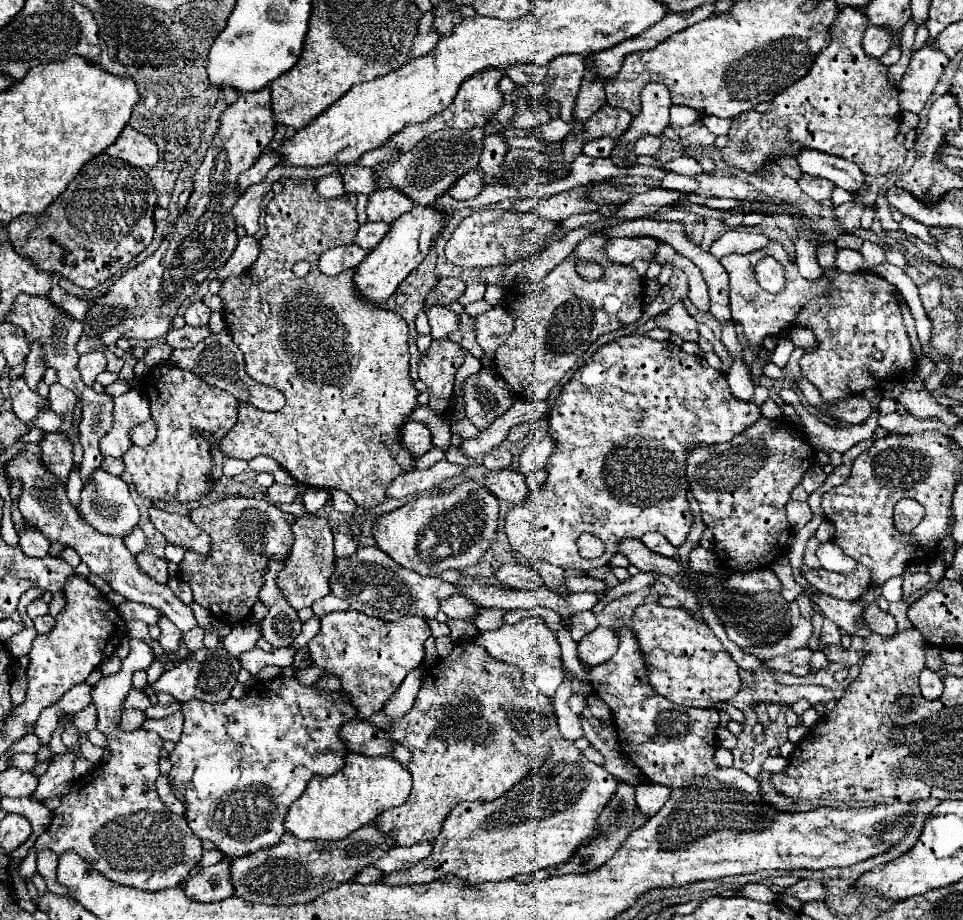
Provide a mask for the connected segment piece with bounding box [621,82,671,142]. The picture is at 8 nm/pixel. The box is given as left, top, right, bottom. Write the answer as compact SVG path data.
M647 84L641 92L641 114L633 118L629 130L621 136L623 142L635 142L647 134L661 134L669 124L671 98L669 90L663 84Z

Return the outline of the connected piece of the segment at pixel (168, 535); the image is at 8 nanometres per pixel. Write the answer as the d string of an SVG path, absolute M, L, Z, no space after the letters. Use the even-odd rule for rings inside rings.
M151 506L149 518L153 526L165 536L167 544L177 544L185 550L197 552L199 556L209 556L211 538L201 528L197 528L189 516L159 512L155 506Z

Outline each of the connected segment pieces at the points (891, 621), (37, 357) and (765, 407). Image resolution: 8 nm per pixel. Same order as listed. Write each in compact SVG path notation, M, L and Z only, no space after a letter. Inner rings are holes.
M863 602L863 604L867 604L867 612L863 612L863 620L867 620L867 624L871 624L873 634L887 638L897 632L895 618L889 612L879 610L877 602Z
M33 342L31 344L31 352L25 358L25 372L23 372L23 378L25 378L27 386L37 390L37 384L43 380L45 370L47 370L47 366L43 362L43 344Z
M767 398L760 407L764 417L773 419L782 417L781 408L771 398Z

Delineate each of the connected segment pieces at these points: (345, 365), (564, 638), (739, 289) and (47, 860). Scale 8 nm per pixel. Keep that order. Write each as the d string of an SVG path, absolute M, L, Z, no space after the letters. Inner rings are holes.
M283 180L283 192L277 194L267 204L267 234L259 242L261 244L261 254L259 254L257 262L247 272L243 272L241 276L227 278L223 282L223 288L219 292L223 296L223 304L225 304L223 306L223 318L225 318L225 324L227 324L227 330L233 338L233 342L239 346L239 350L245 356L247 374L261 384L277 388L285 396L285 406L279 412L261 412L261 410L257 410L249 404L239 406L239 418L237 418L235 426L219 442L219 450L223 450L229 458L241 458L241 460L253 460L255 456L261 456L261 454L271 456L299 484L305 484L305 486L311 486L311 488L343 490L357 502L357 506L373 508L373 506L379 506L387 500L387 488L389 488L389 484L395 476L401 476L403 472L415 470L415 468L411 468L415 458L407 450L403 450L403 446L399 444L399 432L401 432L401 426L407 422L409 414L419 406L419 402L417 402L419 392L415 390L415 386L409 378L409 348L407 348L407 324L405 324L405 320L397 312L389 312L389 310L383 310L381 306L371 306L365 300L359 300L357 288L353 284L353 272L355 270L347 270L347 272L331 278L331 276L321 274L319 268L317 268L319 256L325 250L335 248L335 246L343 246L343 244L349 242L349 236L357 234L359 224L357 224L355 204L357 204L355 194L345 194L341 198L331 198L331 200L321 198L315 190L315 180L307 180L307 182L301 182L301 184L295 184L293 180ZM301 260L307 260L311 264L311 272L305 278L297 278L291 270L293 264L297 264Z
M561 628L559 632L557 632L557 640L559 640L559 644L561 644L561 652L563 652L563 664L571 670L571 672L575 672L575 676L577 676L577 680L581 682L581 684L589 684L589 674L583 670L583 666L579 664L579 660L577 660L577 642L571 638L571 634L567 632L567 628Z
M771 240L765 250L743 256L729 254L719 262L729 274L733 322L743 326L745 338L759 356L765 354L761 342L767 334L781 334L801 324L809 326L815 332L822 353L819 357L813 356L815 350L807 352L799 360L799 366L809 382L819 390L823 402L827 402L829 406L857 396L865 390L883 392L883 384L887 380L891 386L901 382L905 374L915 372L915 358L911 356L909 334L903 326L899 296L895 286L885 278L873 272L847 274L839 268L833 268L823 272L817 282L809 282L799 276L797 266L791 262L785 248L775 240ZM765 256L773 256L785 270L785 288L779 294L763 290L755 280L755 264ZM873 352L881 352L883 358L875 360Z
M51 850L39 852L39 856L37 856L37 872L43 876L49 892L53 892L57 896L67 896L67 898L73 900L73 896L69 894L67 886L57 882L57 876L55 876L55 872L57 872L57 856Z

